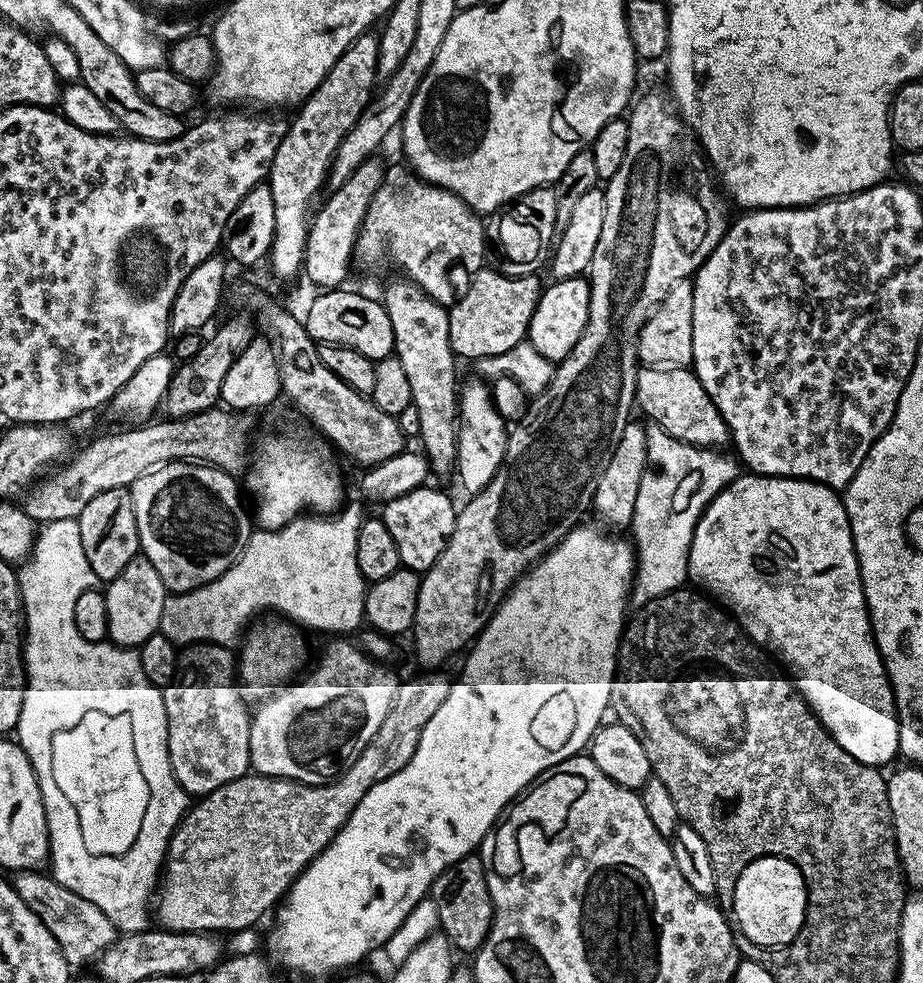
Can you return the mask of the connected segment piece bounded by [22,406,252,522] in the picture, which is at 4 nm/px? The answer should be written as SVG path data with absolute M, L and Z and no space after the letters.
M213 406L207 408L205 412L199 412L193 416L163 418L164 420L153 419L151 422L144 422L139 426L128 426L125 432L112 432L109 436L100 436L97 440L90 441L76 457L73 455L67 463L60 466L65 466L65 468L57 467L55 469L57 472L54 473L49 480L41 479L39 483L35 485L37 488L29 494L28 501L23 501L22 507L24 513L27 514L30 519L37 522L79 520L82 510L86 510L86 505L89 504L93 498L98 498L98 494L102 494L102 490L118 490L119 488L131 489L132 484L139 476L143 476L145 472L150 472L153 468L158 468L165 464L174 464L177 462L209 464L211 468L221 468L233 478L239 477L239 472L241 471L241 475L250 464L250 452L248 456L248 435L252 432L252 420L248 416L251 415L233 414L223 407Z

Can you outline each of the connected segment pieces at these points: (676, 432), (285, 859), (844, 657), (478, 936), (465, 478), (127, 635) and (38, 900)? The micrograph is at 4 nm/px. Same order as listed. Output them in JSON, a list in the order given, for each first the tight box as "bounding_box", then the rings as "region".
[{"bounding_box":[636,366,730,449],"region":[[[644,366],[636,374],[636,404],[652,419],[651,423],[657,428],[666,430],[683,444],[693,444],[695,448],[719,449],[720,444],[727,445],[730,437],[726,422],[718,414],[714,402],[706,394],[702,382],[696,373],[684,366]]]},{"bounding_box":[154,674,453,934],"region":[[[420,674],[417,680],[408,680],[397,687],[394,694],[394,702],[390,702],[390,710],[386,714],[386,718],[382,718],[382,726],[378,726],[378,734],[366,746],[366,750],[362,750],[362,754],[358,754],[358,758],[344,771],[341,776],[326,785],[300,784],[294,780],[283,780],[281,776],[257,776],[249,774],[238,778],[234,782],[230,782],[226,786],[222,786],[218,790],[211,792],[209,796],[197,799],[195,803],[189,807],[184,814],[184,819],[176,828],[176,833],[170,838],[168,843],[168,853],[164,855],[164,867],[162,869],[162,879],[158,884],[158,895],[154,900],[154,916],[160,919],[159,927],[170,932],[206,932],[209,934],[220,932],[240,932],[243,928],[248,928],[251,924],[256,924],[260,920],[263,912],[271,913],[273,909],[279,905],[284,898],[284,893],[288,891],[293,881],[300,876],[301,871],[309,864],[325,848],[336,836],[338,830],[348,821],[354,807],[362,800],[363,794],[369,790],[370,786],[379,782],[385,775],[388,764],[388,751],[399,742],[400,736],[408,736],[411,734],[419,734],[426,726],[426,722],[430,722],[430,718],[434,714],[434,710],[438,710],[438,706],[442,706],[442,702],[446,702],[446,698],[450,694],[453,686],[451,679],[447,680],[444,676],[436,676],[440,674]]]},{"bounding_box":[688,474,900,766],"region":[[[744,474],[733,480],[708,503],[707,510],[696,523],[688,555],[688,580],[696,583],[697,585],[693,585],[697,589],[703,590],[713,601],[718,602],[720,607],[739,624],[740,631],[748,639],[767,650],[773,657],[784,656],[785,662],[792,664],[797,676],[794,680],[797,692],[803,696],[804,701],[811,708],[812,713],[819,718],[825,730],[832,735],[834,742],[838,742],[838,746],[846,750],[846,754],[850,754],[863,764],[877,766],[885,766],[884,764],[890,763],[892,759],[897,759],[900,751],[900,724],[896,721],[896,701],[892,698],[892,684],[888,681],[887,670],[884,669],[880,647],[876,645],[876,639],[872,637],[872,620],[868,616],[868,603],[864,597],[860,563],[856,557],[856,539],[852,536],[852,524],[844,509],[843,499],[833,489],[826,484],[818,484],[815,480],[779,476]]]},{"bounding_box":[430,855,492,953],"region":[[[479,855],[463,856],[449,866],[432,883],[430,897],[437,907],[439,931],[448,937],[457,953],[479,952],[492,929],[492,899],[490,886],[486,886],[486,870]]]},{"bounding_box":[456,384,509,494],"region":[[[468,384],[458,392],[458,435],[456,437],[456,470],[468,494],[481,492],[494,478],[498,466],[504,457],[509,429],[506,422],[498,414],[492,401],[489,385]]]},{"bounding_box":[104,558,166,649],"region":[[[137,558],[126,566],[126,570],[118,578],[107,585],[104,592],[106,598],[106,622],[108,623],[107,639],[122,648],[139,649],[154,633],[160,631],[160,619],[166,599],[166,589],[158,570],[143,558]]]},{"bounding_box":[14,870,118,966],"region":[[[20,870],[15,873],[14,887],[18,898],[42,918],[42,926],[54,934],[58,946],[64,952],[66,962],[70,966],[76,964],[91,965],[103,952],[106,951],[118,939],[118,929],[112,925],[110,918],[94,902],[86,902],[74,890],[62,886],[51,874],[45,874],[40,870]]]}]

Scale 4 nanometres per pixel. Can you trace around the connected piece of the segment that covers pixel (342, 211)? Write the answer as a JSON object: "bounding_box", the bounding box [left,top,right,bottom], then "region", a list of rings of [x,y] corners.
{"bounding_box":[303,158,385,290],"region":[[[373,158],[367,160],[342,186],[331,189],[327,194],[328,201],[315,209],[314,215],[310,220],[308,230],[308,241],[304,251],[303,275],[308,275],[308,280],[312,284],[317,284],[320,290],[336,290],[341,287],[340,284],[348,276],[348,266],[354,262],[354,253],[356,250],[356,239],[360,233],[360,227],[364,221],[366,210],[378,190],[382,186],[385,165],[379,164],[379,159]]]}

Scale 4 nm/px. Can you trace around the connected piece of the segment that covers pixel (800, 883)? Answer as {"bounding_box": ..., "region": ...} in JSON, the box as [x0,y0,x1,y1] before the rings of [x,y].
{"bounding_box":[731,856,808,948],"region":[[[781,856],[758,857],[746,864],[736,877],[731,911],[735,925],[747,943],[764,948],[792,943],[805,922],[807,906],[808,891],[799,866]]]}

